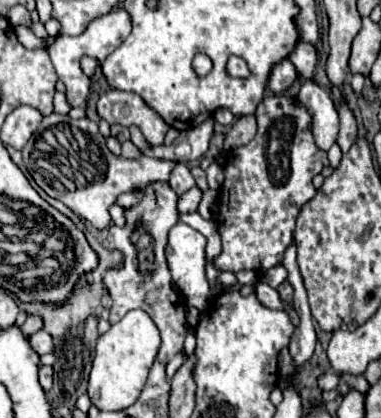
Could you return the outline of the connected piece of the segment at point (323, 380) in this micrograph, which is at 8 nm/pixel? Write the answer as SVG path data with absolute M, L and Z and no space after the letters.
M323 373L317 377L317 385L323 389L323 391L329 391L329 389L335 389L339 383L339 377L335 373Z

